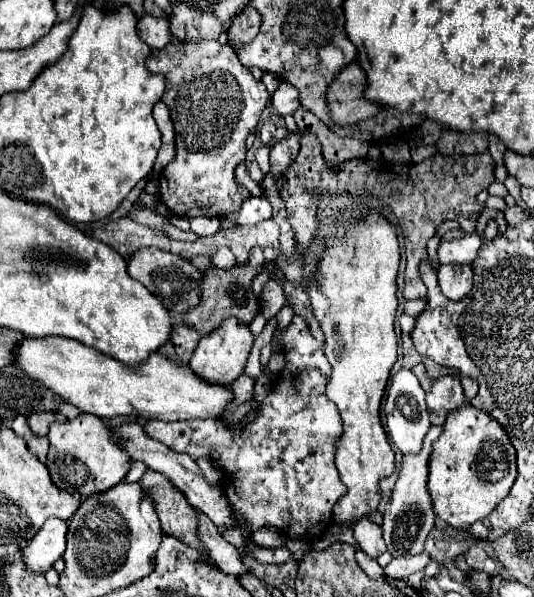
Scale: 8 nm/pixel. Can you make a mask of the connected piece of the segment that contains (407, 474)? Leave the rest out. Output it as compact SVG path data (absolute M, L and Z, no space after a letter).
M431 427L427 433L427 439L423 439L423 451L415 455L401 455L401 465L397 471L397 481L391 493L391 499L387 503L387 509L383 513L383 539L387 543L387 549L393 557L411 557L423 551L425 539L429 531L435 527L435 511L431 507L431 495L427 491L427 463L431 455L433 441L441 435L441 427Z

